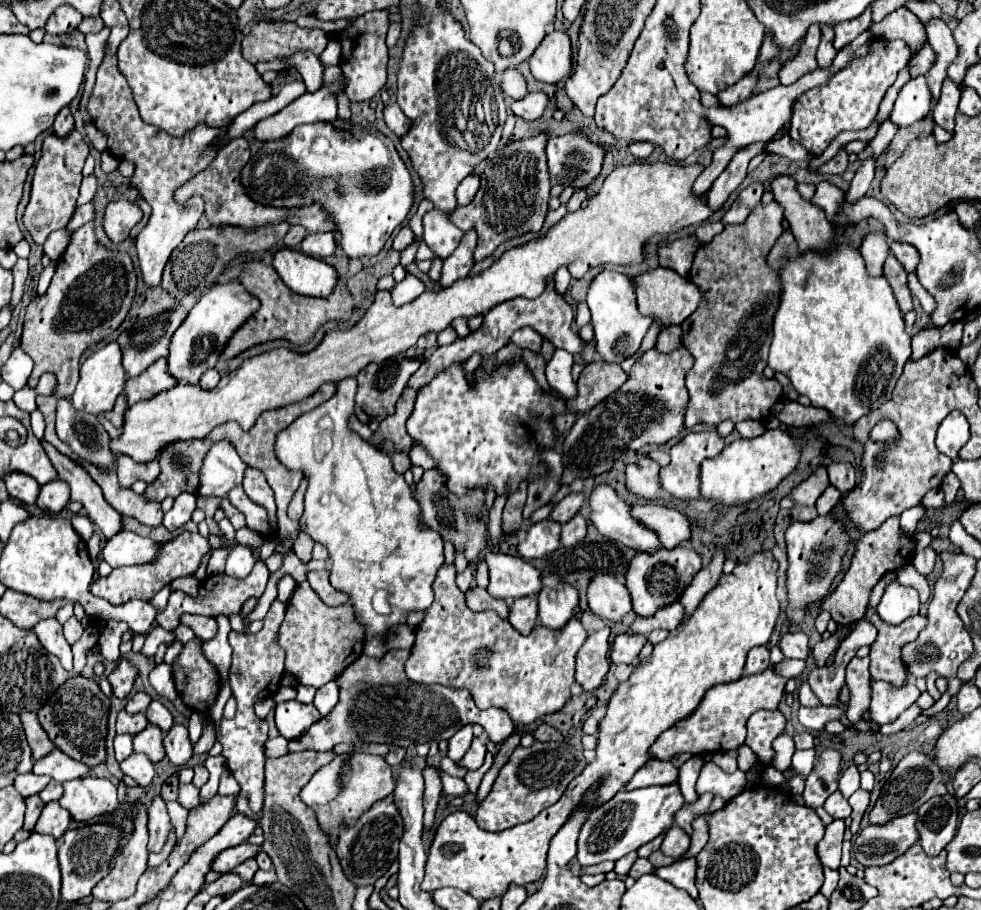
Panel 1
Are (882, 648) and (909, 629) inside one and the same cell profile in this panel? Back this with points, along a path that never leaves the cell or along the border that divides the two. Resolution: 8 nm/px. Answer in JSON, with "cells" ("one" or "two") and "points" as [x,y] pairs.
{"cells":"one","points":[[899,640]]}

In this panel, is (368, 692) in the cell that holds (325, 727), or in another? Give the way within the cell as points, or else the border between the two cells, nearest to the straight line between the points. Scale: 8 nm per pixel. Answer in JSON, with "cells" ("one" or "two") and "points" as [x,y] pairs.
{"cells":"one","points":[[352,719]]}

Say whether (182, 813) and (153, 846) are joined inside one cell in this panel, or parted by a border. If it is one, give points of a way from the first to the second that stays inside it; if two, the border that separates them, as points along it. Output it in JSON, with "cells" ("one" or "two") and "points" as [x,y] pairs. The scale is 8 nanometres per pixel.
{"cells":"two","points":[[166,803],[167,812],[170,815],[173,824],[173,831]]}

